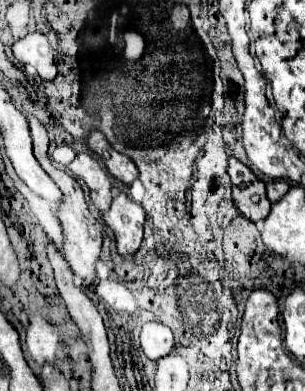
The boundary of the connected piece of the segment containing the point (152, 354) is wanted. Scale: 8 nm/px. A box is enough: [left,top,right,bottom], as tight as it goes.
[141,321,173,361]

